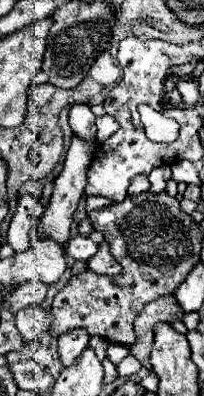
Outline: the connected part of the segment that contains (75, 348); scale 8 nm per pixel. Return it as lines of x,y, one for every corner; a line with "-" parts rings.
76,328
68,334
62,334
58,338
58,354
60,354
62,364
70,366
82,354
82,350
88,346
88,340
90,340
90,336
82,328

